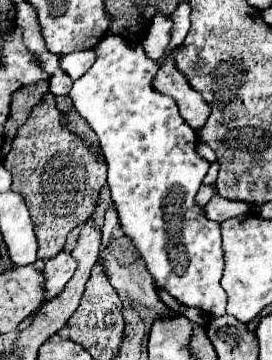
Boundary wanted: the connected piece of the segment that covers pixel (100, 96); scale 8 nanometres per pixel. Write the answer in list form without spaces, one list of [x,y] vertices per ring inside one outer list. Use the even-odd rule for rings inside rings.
[[[111,34],[97,44],[95,52],[95,64],[75,80],[69,96],[75,110],[89,122],[101,142],[107,160],[107,184],[119,214],[119,224],[125,236],[135,244],[159,288],[167,290],[185,306],[199,308],[209,316],[223,316],[227,294],[219,284],[225,266],[221,228],[217,222],[209,220],[205,208],[195,202],[195,194],[209,170],[209,162],[195,154],[195,130],[181,118],[175,100],[153,88],[159,66],[145,54],[139,42]]]

